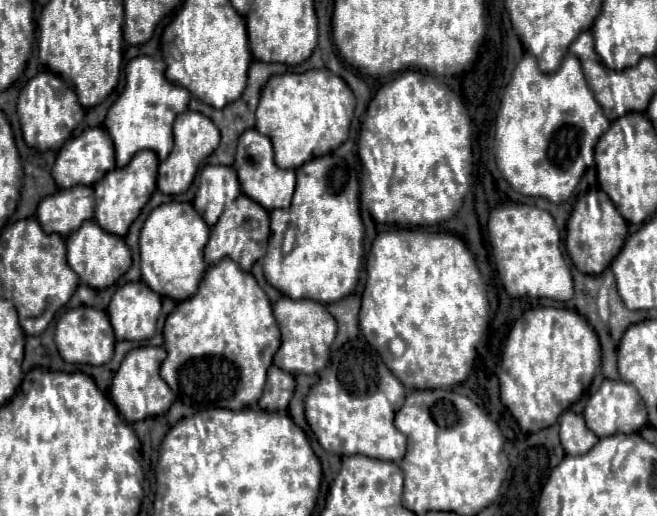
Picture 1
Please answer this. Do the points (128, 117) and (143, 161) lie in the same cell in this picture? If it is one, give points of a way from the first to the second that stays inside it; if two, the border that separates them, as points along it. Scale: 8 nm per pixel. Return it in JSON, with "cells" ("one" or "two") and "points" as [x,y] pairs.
{"cells":"two","points":[[117,167],[124,168],[124,166],[128,165],[129,161],[138,152],[141,152],[145,149],[155,152],[160,162]]}

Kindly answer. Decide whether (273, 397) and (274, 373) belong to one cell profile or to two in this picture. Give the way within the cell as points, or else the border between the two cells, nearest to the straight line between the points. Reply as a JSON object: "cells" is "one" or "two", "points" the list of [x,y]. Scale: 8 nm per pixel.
{"cells":"one","points":[[277,385]]}

